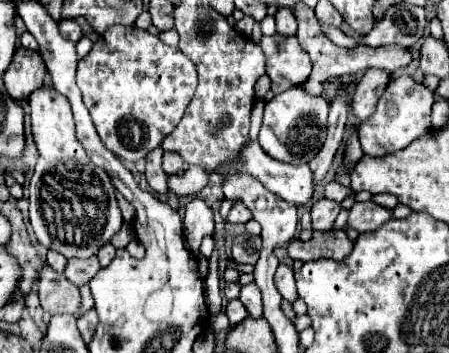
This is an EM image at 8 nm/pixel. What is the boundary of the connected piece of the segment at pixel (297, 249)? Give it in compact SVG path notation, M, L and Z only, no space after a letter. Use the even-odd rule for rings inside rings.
M320 231L314 233L310 241L302 243L300 239L294 239L288 245L288 253L292 259L310 261L312 257L332 257L332 259L346 259L352 253L354 243L346 237L346 233L340 231Z

